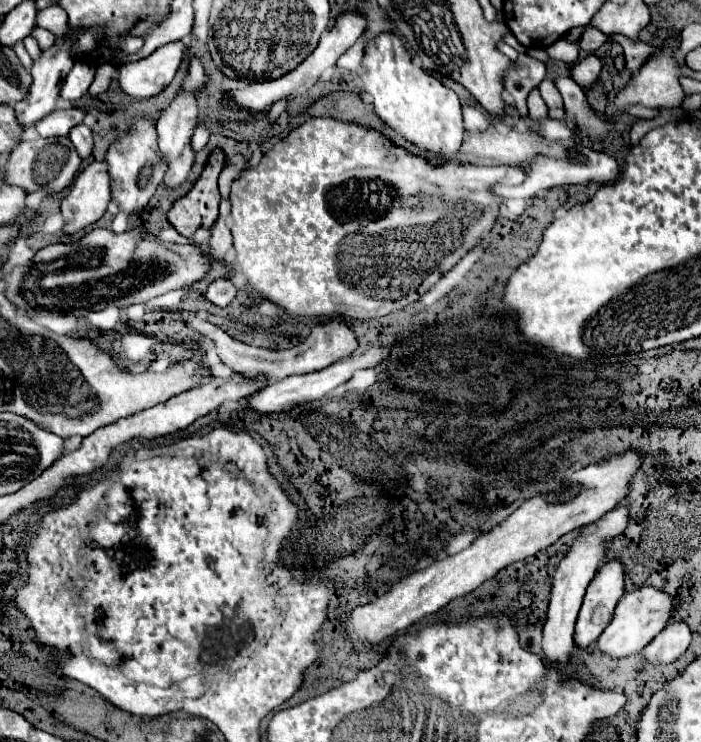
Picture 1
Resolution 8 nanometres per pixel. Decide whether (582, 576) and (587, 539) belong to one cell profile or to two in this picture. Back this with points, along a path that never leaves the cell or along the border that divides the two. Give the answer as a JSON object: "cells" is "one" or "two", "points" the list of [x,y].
{"cells":"one","points":[[582,558]]}

